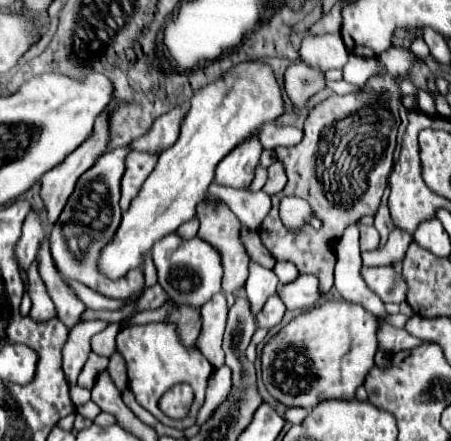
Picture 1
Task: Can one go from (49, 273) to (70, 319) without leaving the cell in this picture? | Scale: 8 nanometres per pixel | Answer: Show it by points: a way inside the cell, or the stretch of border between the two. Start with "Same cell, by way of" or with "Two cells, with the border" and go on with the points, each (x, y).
Same cell, by way of (72, 310)

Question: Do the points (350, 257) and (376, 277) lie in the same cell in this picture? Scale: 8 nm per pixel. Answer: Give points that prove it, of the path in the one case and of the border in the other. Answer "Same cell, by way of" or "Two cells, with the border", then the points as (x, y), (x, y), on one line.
Two cells, with the border (363, 266), (362, 275), (364, 281), (384, 303)

